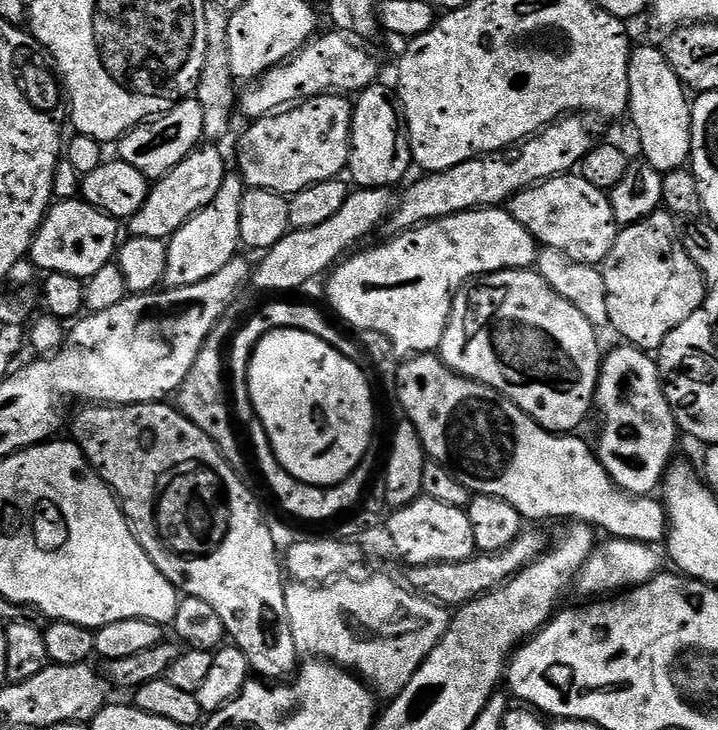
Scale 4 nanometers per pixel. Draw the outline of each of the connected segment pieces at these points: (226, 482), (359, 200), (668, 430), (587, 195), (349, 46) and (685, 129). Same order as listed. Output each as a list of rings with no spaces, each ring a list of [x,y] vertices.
[[[168,402],[154,404],[90,404],[81,407],[81,412],[72,420],[71,439],[80,447],[84,457],[92,463],[92,468],[107,482],[116,499],[120,501],[120,509],[124,512],[124,517],[128,520],[132,532],[136,535],[136,540],[142,546],[142,550],[146,550],[150,562],[154,562],[154,566],[158,566],[158,570],[162,575],[184,596],[202,598],[202,602],[207,602],[217,612],[218,618],[222,618],[222,626],[227,639],[235,647],[240,648],[242,654],[246,654],[253,673],[257,677],[268,682],[283,681],[297,671],[298,653],[294,646],[294,634],[290,631],[290,614],[286,614],[286,594],[284,593],[286,572],[282,567],[281,553],[280,556],[276,553],[276,540],[272,537],[267,522],[264,521],[264,512],[260,509],[255,494],[244,485],[246,483],[245,477],[239,476],[232,469],[226,462],[224,455],[218,450],[218,446],[214,446],[214,442],[210,442],[210,438],[206,438],[206,434],[202,434],[202,430],[198,430],[198,426],[194,426],[194,422],[190,422],[190,418],[186,418],[181,414],[179,407],[169,404]]]
[[[362,188],[349,191],[346,202],[342,202],[342,210],[338,210],[334,218],[329,218],[319,226],[310,226],[310,230],[289,230],[272,249],[261,255],[264,257],[261,258],[260,265],[255,265],[250,277],[251,287],[261,288],[264,292],[276,292],[272,294],[292,294],[288,292],[310,283],[315,276],[323,277],[341,257],[357,247],[355,244],[359,240],[374,231],[383,220],[385,223],[391,217],[394,211],[392,194],[392,188]]]
[[[624,342],[619,345],[621,348],[616,348],[612,353],[603,357],[600,366],[600,381],[596,383],[596,398],[594,401],[595,407],[600,408],[600,420],[604,425],[600,428],[600,448],[598,444],[598,455],[600,464],[606,470],[606,474],[610,474],[610,478],[621,488],[624,492],[628,492],[632,496],[652,496],[653,493],[661,487],[664,479],[664,474],[668,470],[669,464],[673,463],[674,456],[672,451],[676,448],[676,436],[678,437],[678,429],[676,426],[676,419],[670,410],[670,402],[664,393],[664,381],[660,378],[659,363],[649,353],[645,352],[642,348],[634,348],[631,344]]]
[[[579,174],[542,180],[534,187],[516,193],[511,200],[507,201],[506,211],[522,226],[526,226],[529,234],[536,239],[537,245],[561,251],[574,262],[595,266],[603,265],[604,259],[608,257],[616,241],[618,225],[614,218],[609,193],[598,190],[598,186],[590,186],[590,182],[586,182]]]
[[[332,30],[329,36],[317,35],[308,41],[291,60],[284,61],[276,68],[271,68],[264,73],[259,80],[249,83],[248,88],[243,89],[238,100],[238,108],[241,113],[248,115],[249,121],[260,120],[263,116],[271,116],[289,106],[295,106],[301,100],[309,100],[311,96],[322,96],[325,94],[359,94],[372,84],[377,83],[380,72],[380,64],[372,52],[367,52],[360,44],[355,44],[355,39]]]
[[[637,47],[630,58],[628,112],[640,135],[643,159],[661,174],[685,167],[692,159],[692,105],[686,85],[674,74],[663,51]]]

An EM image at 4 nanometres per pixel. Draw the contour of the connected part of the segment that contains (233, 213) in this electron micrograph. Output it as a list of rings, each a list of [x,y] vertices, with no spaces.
[[[238,174],[225,175],[222,186],[218,186],[218,194],[214,194],[214,202],[210,202],[198,214],[194,214],[167,241],[166,274],[164,284],[169,288],[194,286],[194,282],[202,282],[210,278],[210,274],[218,274],[226,262],[230,262],[241,251],[240,231],[242,230],[242,198],[246,185]]]

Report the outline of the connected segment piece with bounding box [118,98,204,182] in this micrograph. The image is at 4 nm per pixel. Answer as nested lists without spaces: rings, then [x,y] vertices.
[[[189,98],[121,136],[118,141],[120,147],[118,158],[134,166],[134,170],[142,170],[147,180],[155,182],[170,174],[170,170],[174,170],[174,166],[178,166],[182,158],[186,158],[194,149],[201,147],[203,140],[202,106],[195,98]]]

